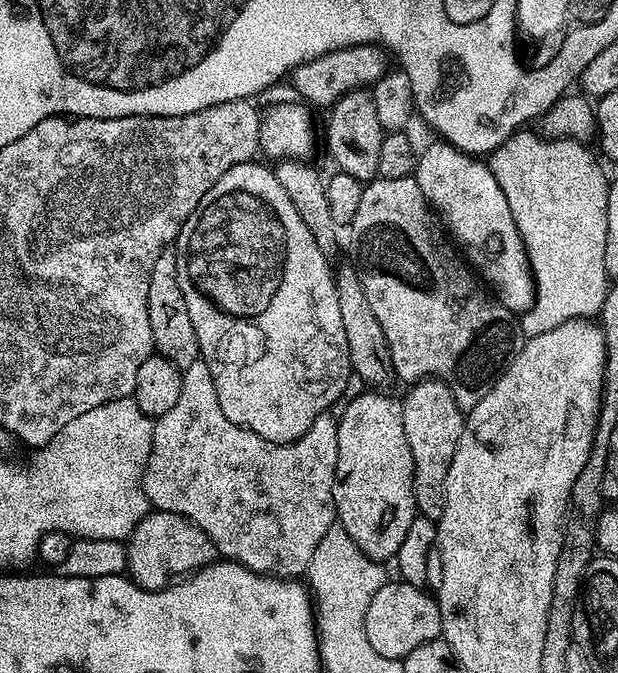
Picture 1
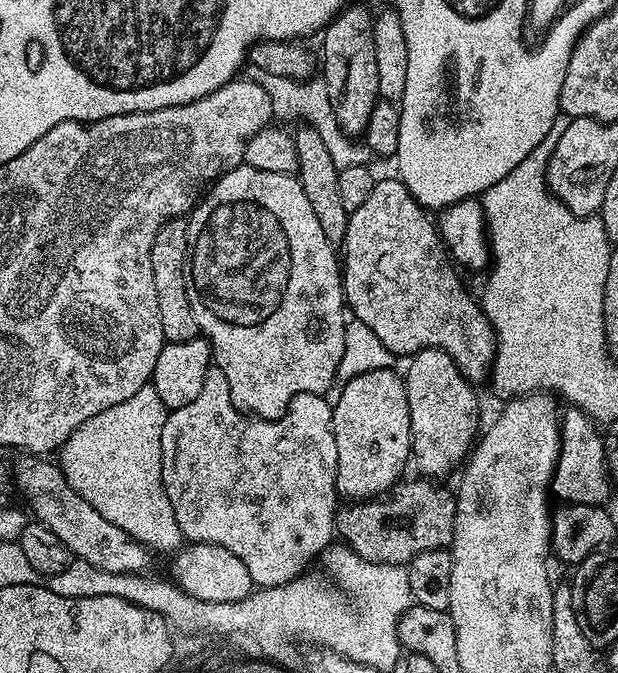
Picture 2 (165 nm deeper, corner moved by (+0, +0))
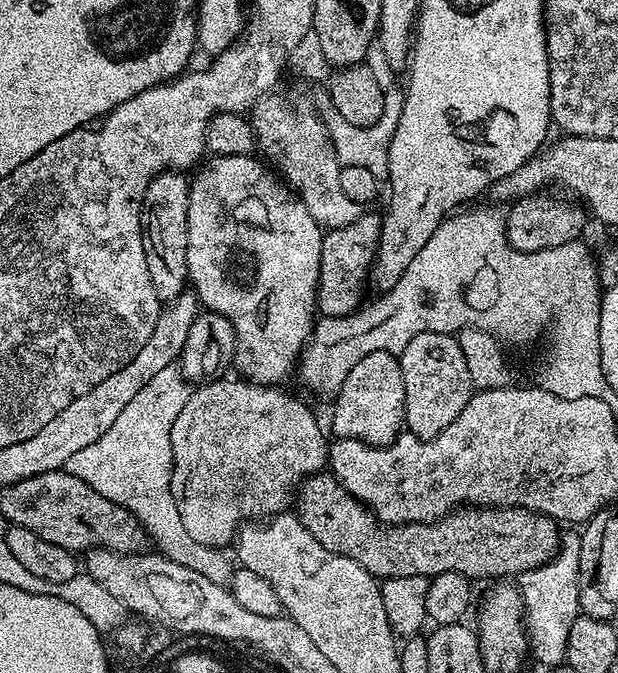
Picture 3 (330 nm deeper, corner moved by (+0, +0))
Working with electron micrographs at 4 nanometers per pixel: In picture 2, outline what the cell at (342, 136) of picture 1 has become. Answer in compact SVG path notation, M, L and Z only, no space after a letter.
M349 3L332 19L322 33L324 39L324 60L322 56L322 78L328 84L328 93L336 110L338 126L353 138L363 137L370 122L370 114L376 101L380 99L378 90L378 58L374 58L374 30L372 29L373 13L367 12L360 4Z

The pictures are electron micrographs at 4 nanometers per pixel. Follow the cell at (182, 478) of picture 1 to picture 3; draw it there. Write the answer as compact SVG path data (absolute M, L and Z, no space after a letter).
M217 378L214 380L210 380L199 385L200 388L191 393L189 395L188 401L186 402L186 406L182 406L182 414L178 414L178 418L174 418L174 430L170 434L170 442L172 443L172 493L174 494L174 506L178 506L178 515L182 517L182 526L186 526L186 530L192 537L196 539L198 542L202 542L202 546L210 546L211 548L222 548L227 549L229 545L233 543L237 539L238 533L245 522L260 522L265 518L271 518L274 516L279 516L281 513L285 511L284 508L293 503L294 493L297 488L299 488L300 483L303 482L307 476L313 476L316 472L325 471L326 465L328 463L328 446L330 443L329 437L326 435L324 437L324 432L320 429L320 424L316 421L316 416L311 412L310 409L307 408L306 405L303 404L302 401L299 400L296 396L291 396L288 392L280 392L279 387L276 386L261 386L259 384L250 384L247 380L243 378L235 378L236 380L224 380L225 378Z

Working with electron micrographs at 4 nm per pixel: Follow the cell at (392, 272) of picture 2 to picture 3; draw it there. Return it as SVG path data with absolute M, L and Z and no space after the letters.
M361 214L350 226L324 232L322 262L316 287L316 311L320 316L351 316L365 299L364 287L370 284L372 261L380 245L381 217Z

